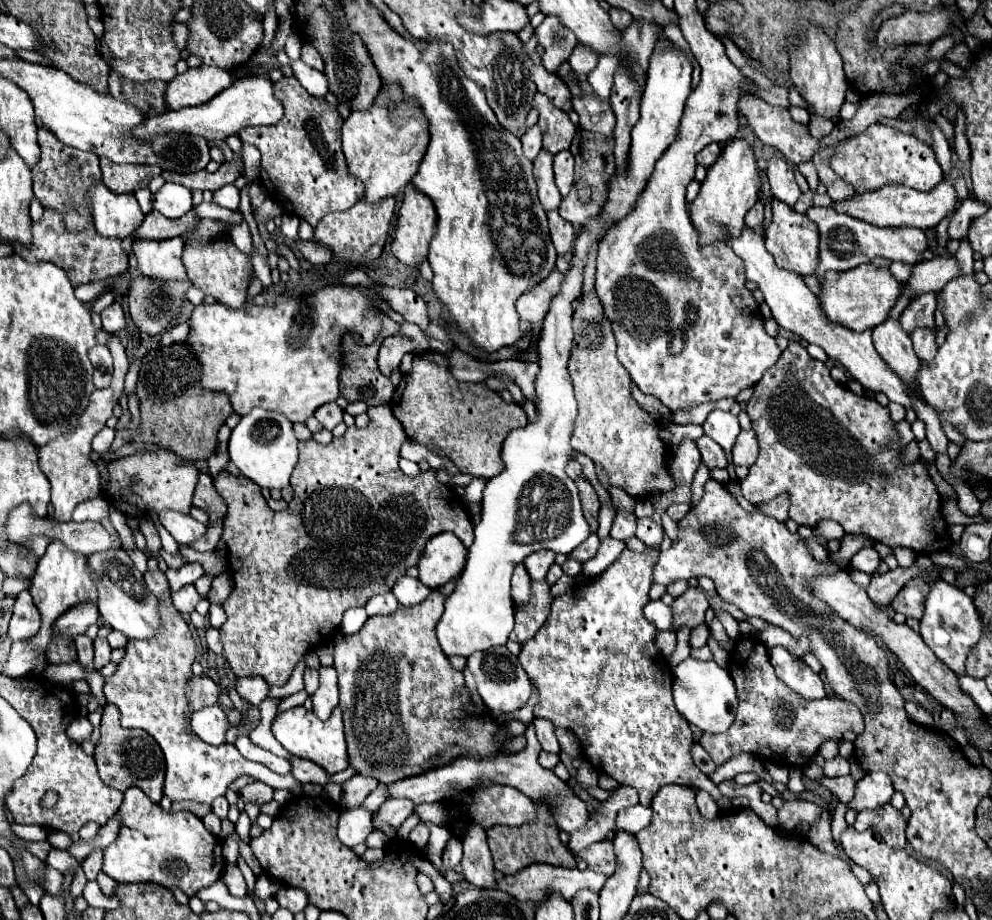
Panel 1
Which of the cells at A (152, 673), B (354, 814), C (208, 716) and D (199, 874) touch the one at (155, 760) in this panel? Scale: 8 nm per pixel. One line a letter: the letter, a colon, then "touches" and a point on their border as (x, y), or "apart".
A: touches (150, 735)
B: apart
C: apart
D: touches (143, 792)

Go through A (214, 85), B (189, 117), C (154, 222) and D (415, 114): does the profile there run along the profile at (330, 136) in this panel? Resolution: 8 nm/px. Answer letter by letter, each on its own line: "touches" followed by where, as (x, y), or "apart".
A: apart
B: touches (269, 124)
C: apart
D: touches (346, 161)

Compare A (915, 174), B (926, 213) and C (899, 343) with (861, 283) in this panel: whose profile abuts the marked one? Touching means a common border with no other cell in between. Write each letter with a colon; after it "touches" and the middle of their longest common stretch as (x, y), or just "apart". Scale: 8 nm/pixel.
A: apart
B: apart
C: touches (880, 323)

